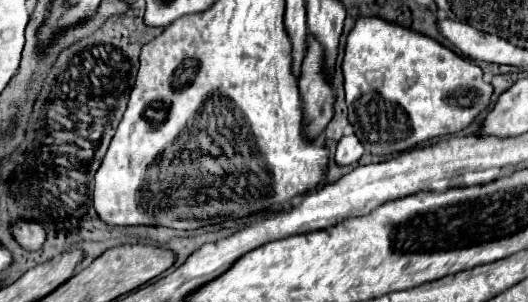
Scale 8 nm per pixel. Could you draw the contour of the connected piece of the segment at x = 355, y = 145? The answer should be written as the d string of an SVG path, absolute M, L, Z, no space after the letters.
M344 135L338 141L338 149L336 149L336 163L338 165L354 165L364 153L362 143L358 141L358 137L352 135Z

